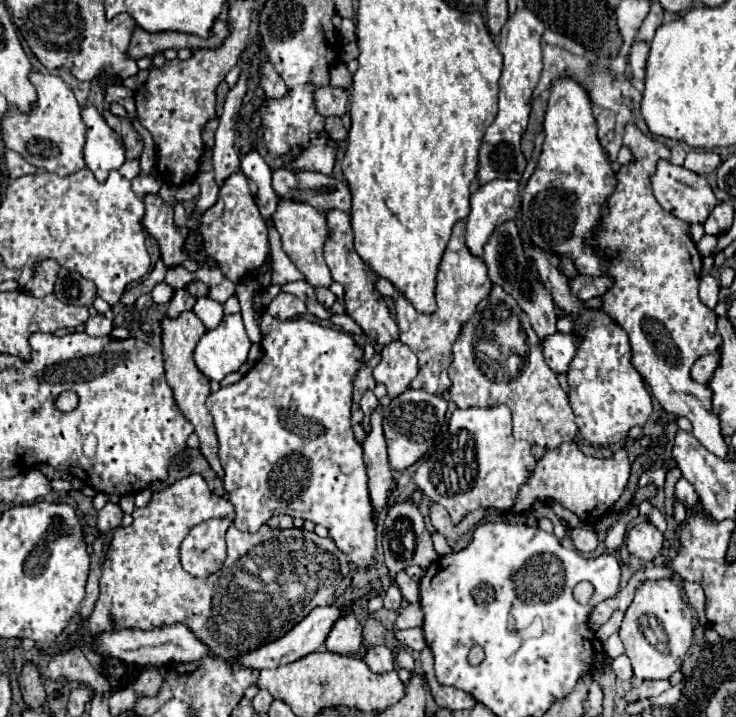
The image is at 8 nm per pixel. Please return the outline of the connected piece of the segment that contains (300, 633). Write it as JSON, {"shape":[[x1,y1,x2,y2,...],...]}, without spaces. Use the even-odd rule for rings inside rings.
{"shape":[[332,604,332,606,322,606,322,608,314,608,300,624,296,624,286,636,282,636,280,640,274,640,254,652,248,652,244,656,238,658,238,662,246,668,256,668,256,670,262,670,262,668,278,668,282,664,290,664,294,660,300,660,304,658,306,654,310,652,316,652,324,646,324,640,326,636,330,634,332,626,336,624,336,620,340,620,344,616,344,608,338,606,338,604]]}

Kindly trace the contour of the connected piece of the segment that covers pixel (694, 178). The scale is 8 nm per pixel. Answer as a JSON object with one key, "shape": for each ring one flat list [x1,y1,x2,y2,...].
{"shape":[[660,160,656,164,656,172,652,174,650,182,652,182,652,190,654,190,654,196,660,202,660,206,664,210,672,212,676,218,688,222,688,224,694,224,694,222,704,224,708,214,718,204,718,200,712,192,712,186,704,176,700,176,700,174,696,174,696,172,684,168,684,166,676,166,668,160]]}

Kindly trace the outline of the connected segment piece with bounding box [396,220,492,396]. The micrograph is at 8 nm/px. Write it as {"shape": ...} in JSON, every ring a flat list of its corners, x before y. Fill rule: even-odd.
{"shape":[[460,220,452,228,452,238,446,246,446,252,438,268,438,280,436,280,438,310,434,314,422,314,414,310,404,296,398,296,396,300,396,322,400,328,400,342,404,342,418,356,418,374,410,382,412,388,422,388,438,396,450,388,452,382,448,378,448,366,452,364,452,346,460,336,464,322,472,318,476,306,480,304,480,300,484,300,490,294,490,290,492,284,484,260,476,258,468,250,464,242,464,220]]}

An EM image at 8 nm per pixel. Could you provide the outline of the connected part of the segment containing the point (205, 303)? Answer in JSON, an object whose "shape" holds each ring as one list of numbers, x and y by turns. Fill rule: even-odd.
{"shape":[[208,296,198,298,192,310,196,312,196,316,204,322,204,326,206,326,208,330,216,328,216,326,220,324,222,316,224,316,222,304,220,304,220,302,216,302,216,300,212,300,212,298,208,298]]}

